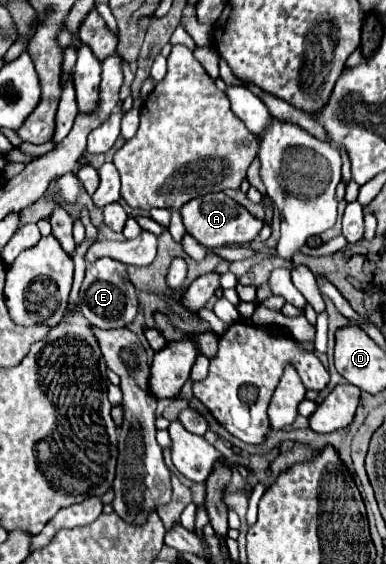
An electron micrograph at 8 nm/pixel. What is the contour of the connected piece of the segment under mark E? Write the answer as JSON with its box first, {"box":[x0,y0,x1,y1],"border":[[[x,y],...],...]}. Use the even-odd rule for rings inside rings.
{"box":[80,258,138,328],"border":[[[100,258],[94,264],[86,266],[86,276],[80,288],[80,308],[86,320],[94,328],[124,328],[128,326],[138,310],[136,290],[128,278],[128,270],[122,262],[112,258]]]}

